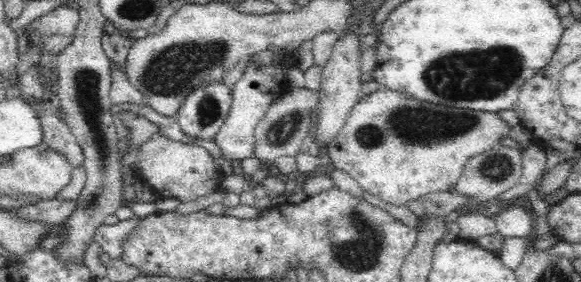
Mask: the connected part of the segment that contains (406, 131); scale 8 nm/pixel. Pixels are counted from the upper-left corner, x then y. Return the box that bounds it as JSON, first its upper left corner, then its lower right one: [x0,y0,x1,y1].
[328,88,512,206]

